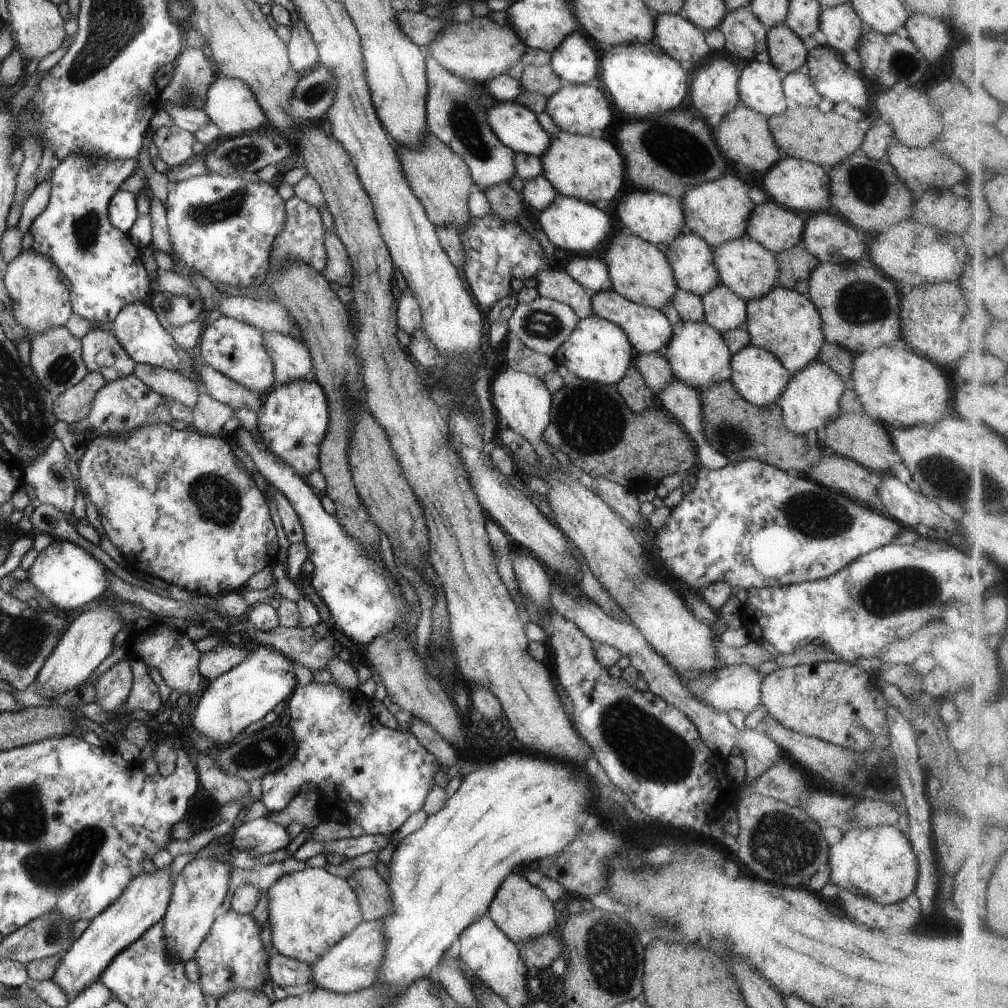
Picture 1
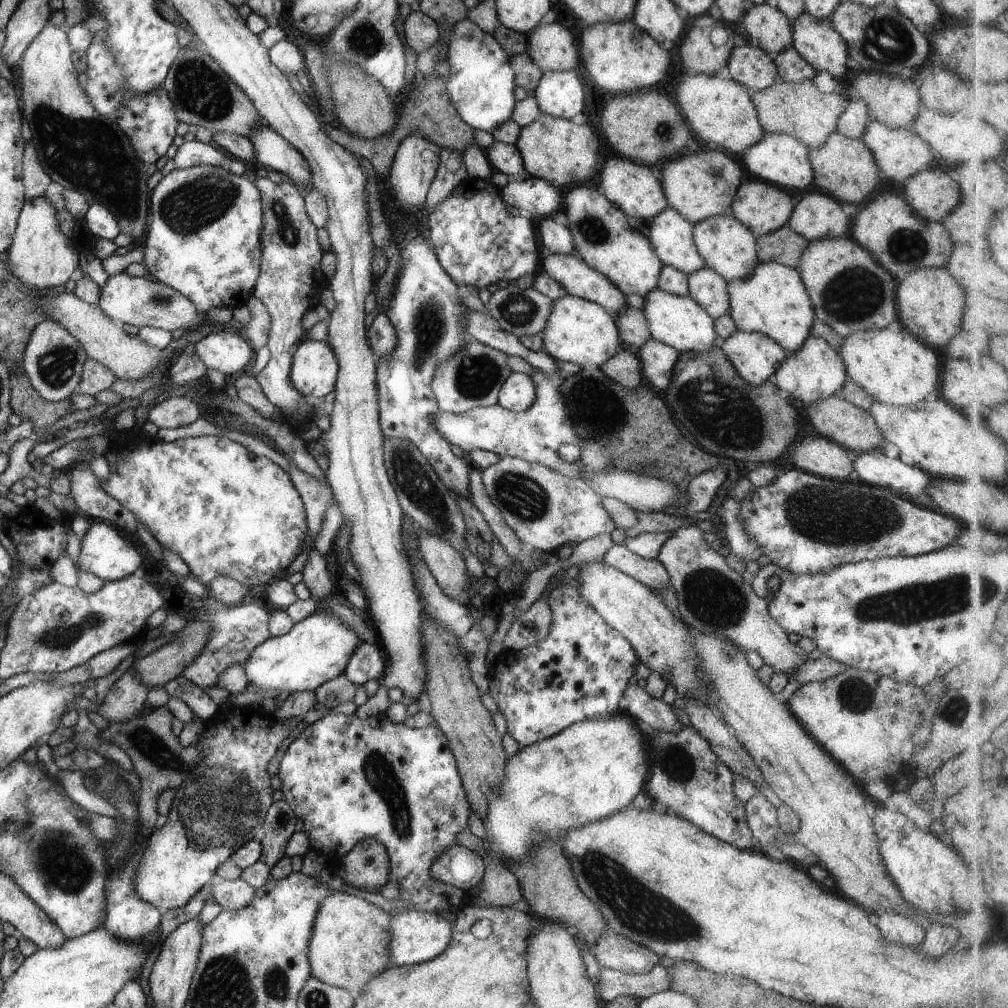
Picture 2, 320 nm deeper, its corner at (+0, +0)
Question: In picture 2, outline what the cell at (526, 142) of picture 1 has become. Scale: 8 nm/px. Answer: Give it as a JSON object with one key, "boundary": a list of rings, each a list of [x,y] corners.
{"boundary":[[[468,17],[457,22],[451,32],[447,56],[450,74],[444,79],[448,96],[458,116],[466,124],[473,129],[492,132],[503,125],[503,122],[511,119],[516,106],[514,98],[516,82],[509,56],[491,34],[486,34]]]}

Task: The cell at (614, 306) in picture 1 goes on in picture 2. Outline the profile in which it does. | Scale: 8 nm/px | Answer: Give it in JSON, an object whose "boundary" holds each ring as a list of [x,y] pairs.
{"boundary":[[[543,251],[542,269],[548,276],[551,276],[558,284],[561,284],[568,295],[576,295],[580,298],[598,303],[612,313],[619,313],[627,309],[626,296],[620,292],[612,282],[601,272],[590,268],[576,253],[550,253]]]}

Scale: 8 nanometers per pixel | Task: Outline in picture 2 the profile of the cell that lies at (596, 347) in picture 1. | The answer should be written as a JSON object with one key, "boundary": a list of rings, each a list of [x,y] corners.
{"boundary":[[[564,295],[553,301],[551,313],[546,326],[541,332],[544,350],[554,360],[573,362],[584,367],[588,364],[600,366],[613,354],[622,350],[622,344],[613,313],[598,303],[580,298],[576,295]]]}

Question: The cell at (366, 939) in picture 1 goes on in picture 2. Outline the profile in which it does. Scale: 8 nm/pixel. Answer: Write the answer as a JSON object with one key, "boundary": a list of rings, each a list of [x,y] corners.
{"boundary":[[[401,909],[388,928],[388,966],[414,966],[437,958],[452,941],[452,924],[435,912]]]}

